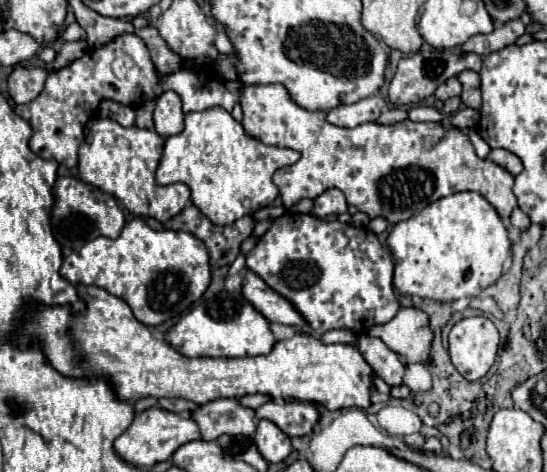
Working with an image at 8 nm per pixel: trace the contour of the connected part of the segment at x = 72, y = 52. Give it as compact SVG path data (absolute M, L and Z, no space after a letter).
M86 41L65 42L65 45L61 45L61 47L59 47L59 51L57 51L58 56L53 59L53 61L49 61L49 63L45 65L47 73L53 73L53 71L61 69L73 60L82 57L88 48Z

